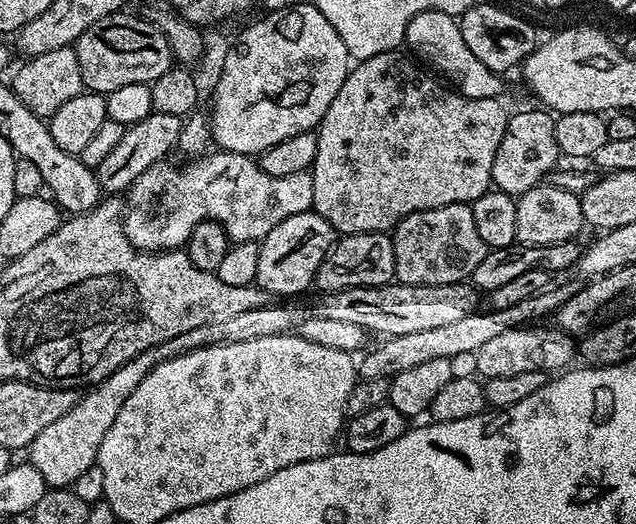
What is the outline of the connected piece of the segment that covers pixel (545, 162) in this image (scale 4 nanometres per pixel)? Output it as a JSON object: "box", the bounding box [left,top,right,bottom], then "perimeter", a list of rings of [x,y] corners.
{"box":[492,110,561,195],"perimeter":[[[550,110],[519,111],[508,114],[505,137],[497,145],[497,157],[493,157],[492,184],[506,195],[524,195],[529,189],[540,186],[556,170],[561,156],[557,149],[557,137],[553,137],[556,116]]]}

